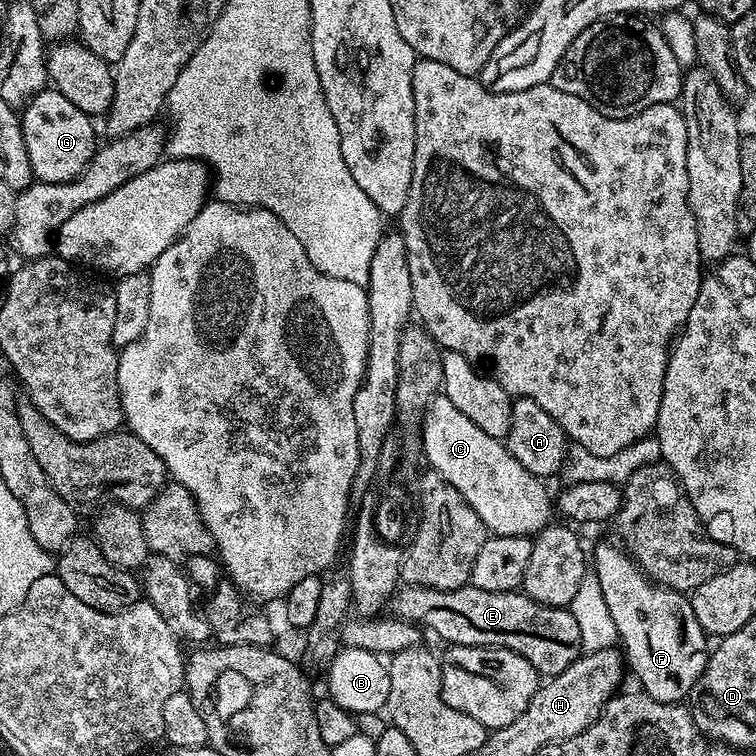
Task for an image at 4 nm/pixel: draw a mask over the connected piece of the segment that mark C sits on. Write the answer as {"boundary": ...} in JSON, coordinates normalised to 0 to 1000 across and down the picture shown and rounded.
{"boundary":[[[578,521],[566,534],[558,550],[560,561],[561,603],[566,607],[565,618],[585,632],[590,632],[590,638],[595,638],[601,648],[606,648],[606,653],[611,653],[616,664],[622,664],[627,680],[638,685],[649,708],[704,712],[725,697],[733,683],[733,661],[729,655],[725,657],[725,651],[720,647],[721,636],[701,627],[701,622],[696,622],[696,616],[690,616],[690,611],[685,611],[685,606],[675,601],[667,582],[648,579],[643,569],[627,563],[627,558],[622,558],[622,553],[616,553],[616,548],[611,548],[611,542],[606,542],[606,537],[601,537],[601,532],[595,532],[595,526],[590,526],[586,521]]]}

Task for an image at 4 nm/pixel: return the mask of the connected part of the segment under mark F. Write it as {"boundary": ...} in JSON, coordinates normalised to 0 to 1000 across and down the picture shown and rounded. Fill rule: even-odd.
{"boundary":[[[819,718],[794,720],[788,731],[782,731],[780,741],[786,755],[791,759],[796,788],[802,791],[802,803],[807,806],[807,817],[812,817],[812,828],[819,851],[824,854],[833,889],[841,893],[845,909],[860,923],[882,931],[899,931],[914,917],[927,892],[937,885],[939,847],[929,833],[923,817],[918,817],[914,792],[903,783],[893,783],[858,767],[847,747],[831,734]]]}

